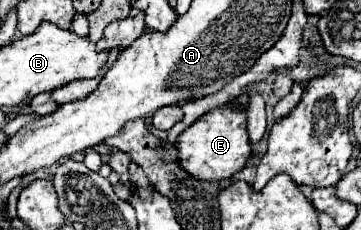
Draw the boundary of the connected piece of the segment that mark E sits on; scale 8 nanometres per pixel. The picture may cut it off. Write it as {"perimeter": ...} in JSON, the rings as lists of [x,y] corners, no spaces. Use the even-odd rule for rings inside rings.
{"perimeter":[[[237,100],[201,116],[177,138],[177,158],[183,164],[183,170],[193,178],[207,182],[219,182],[239,172],[251,154],[251,142],[245,122],[245,110]]]}

